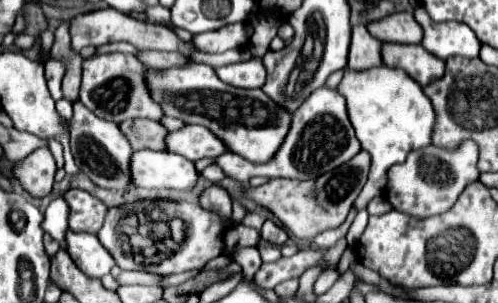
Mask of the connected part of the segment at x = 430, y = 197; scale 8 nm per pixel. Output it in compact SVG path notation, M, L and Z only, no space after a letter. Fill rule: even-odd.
M464 141L456 151L442 151L430 145L428 149L420 149L420 153L410 153L404 163L394 165L388 171L386 199L404 213L412 213L416 217L430 217L436 213L444 213L448 207L456 203L468 181L476 181L480 171L476 169L478 149L472 141Z

